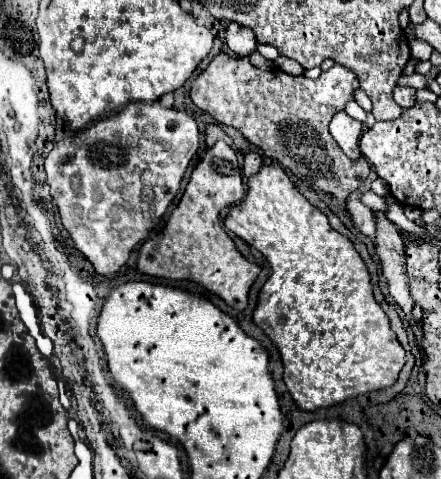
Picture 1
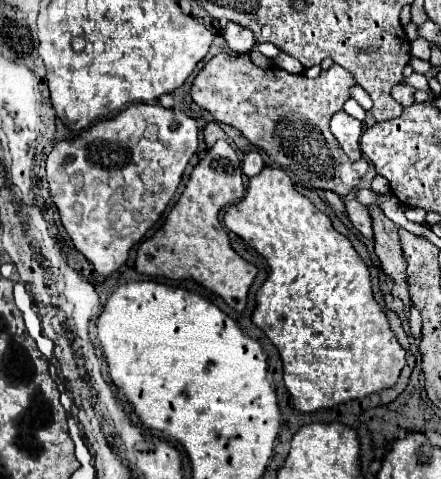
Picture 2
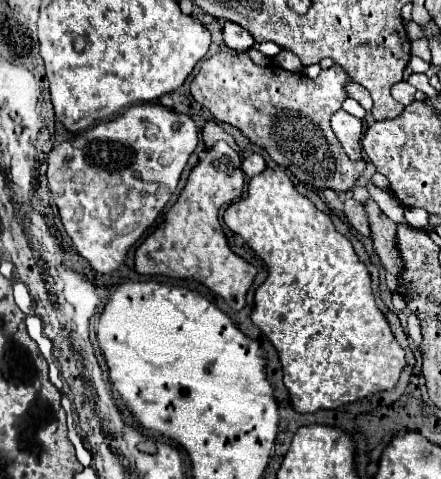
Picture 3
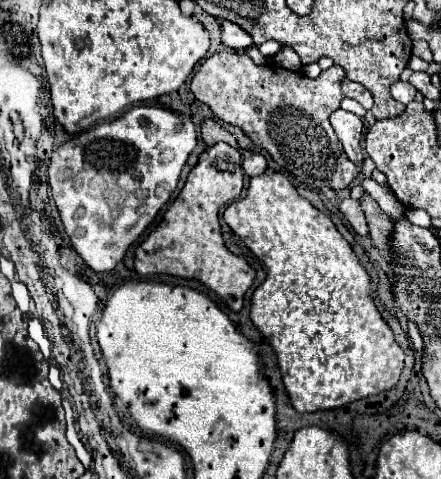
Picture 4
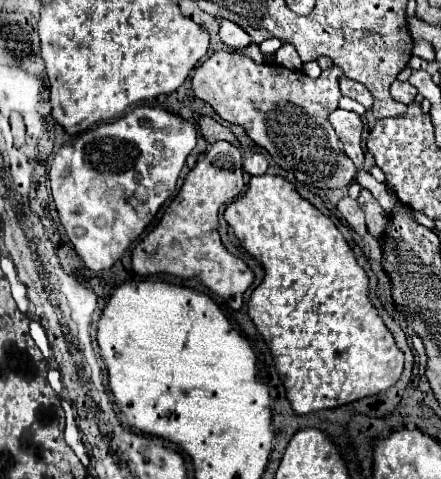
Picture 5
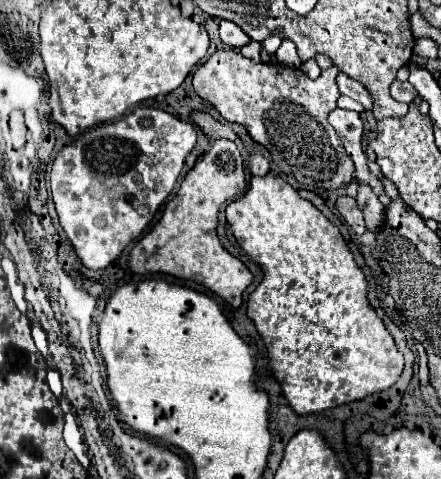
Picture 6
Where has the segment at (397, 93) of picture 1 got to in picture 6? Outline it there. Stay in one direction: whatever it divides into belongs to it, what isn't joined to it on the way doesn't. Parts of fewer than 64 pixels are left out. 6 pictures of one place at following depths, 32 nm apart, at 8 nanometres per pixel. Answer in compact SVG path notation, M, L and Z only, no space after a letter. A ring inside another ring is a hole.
M394 80L394 82L392 82L390 92L392 92L392 98L394 98L394 100L406 102L406 104L410 104L410 102L418 96L416 88L414 88L410 82L400 82L400 80Z

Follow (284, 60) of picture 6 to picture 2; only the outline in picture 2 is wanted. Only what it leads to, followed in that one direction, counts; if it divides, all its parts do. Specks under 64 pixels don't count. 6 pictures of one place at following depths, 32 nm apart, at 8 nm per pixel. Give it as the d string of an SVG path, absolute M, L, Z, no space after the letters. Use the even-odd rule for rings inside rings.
M280 52L280 54L278 54L278 58L274 60L274 64L276 64L278 68L282 68L282 70L290 72L290 74L302 74L302 72L304 72L304 66L302 66L296 58L292 58L292 56L284 54L284 52Z

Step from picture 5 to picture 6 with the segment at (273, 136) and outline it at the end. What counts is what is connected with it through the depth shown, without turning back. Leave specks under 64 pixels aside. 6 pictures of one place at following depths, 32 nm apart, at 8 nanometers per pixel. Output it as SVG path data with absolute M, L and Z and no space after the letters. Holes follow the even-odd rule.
M216 50L194 72L192 86L194 86L194 92L202 100L210 102L226 122L242 124L248 130L250 138L262 144L270 152L272 160L278 164L278 168L286 176L294 178L298 184L310 190L316 190L316 188L336 190L336 188L344 188L354 178L354 164L346 156L340 144L340 138L336 136L334 128L328 124L328 118L326 118L328 112L336 108L336 100L340 98L340 90L336 84L338 74L340 74L340 68L330 66L328 70L322 70L322 74L316 80L310 80L302 70L296 70L296 68L288 68L282 64L256 64L244 58L236 50Z

